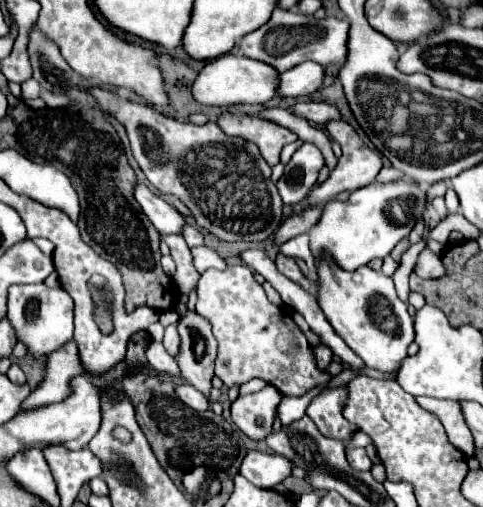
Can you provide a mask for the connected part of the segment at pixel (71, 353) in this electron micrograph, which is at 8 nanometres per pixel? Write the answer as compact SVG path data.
M75 340L65 342L59 350L47 354L45 376L41 384L23 400L21 410L35 410L39 406L49 406L63 402L71 396L71 380L75 376L87 376Z

